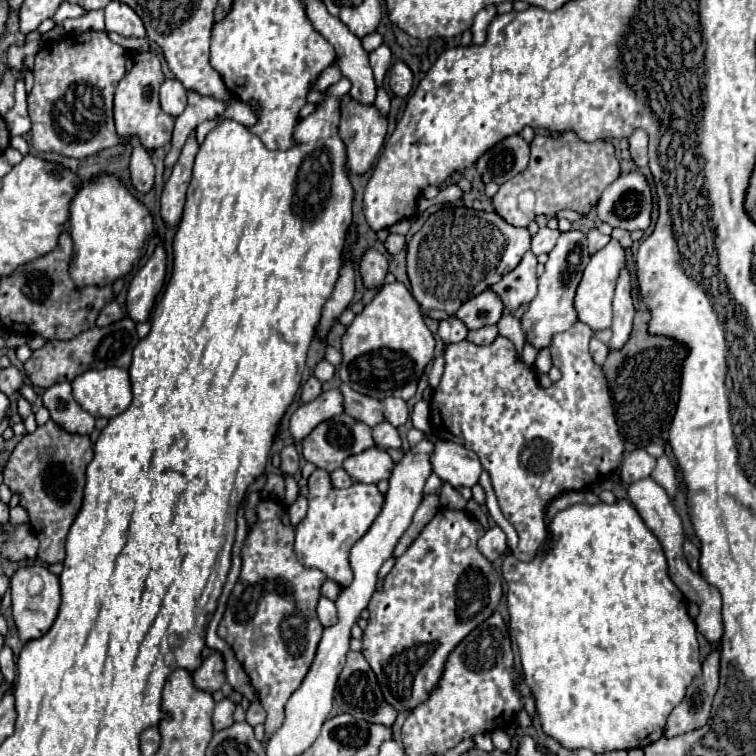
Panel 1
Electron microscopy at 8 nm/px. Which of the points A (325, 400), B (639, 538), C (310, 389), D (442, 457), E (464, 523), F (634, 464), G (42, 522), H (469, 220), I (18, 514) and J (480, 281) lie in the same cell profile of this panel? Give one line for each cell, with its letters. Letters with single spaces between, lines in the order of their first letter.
A
B
C
D
E
F
G
H J
I

